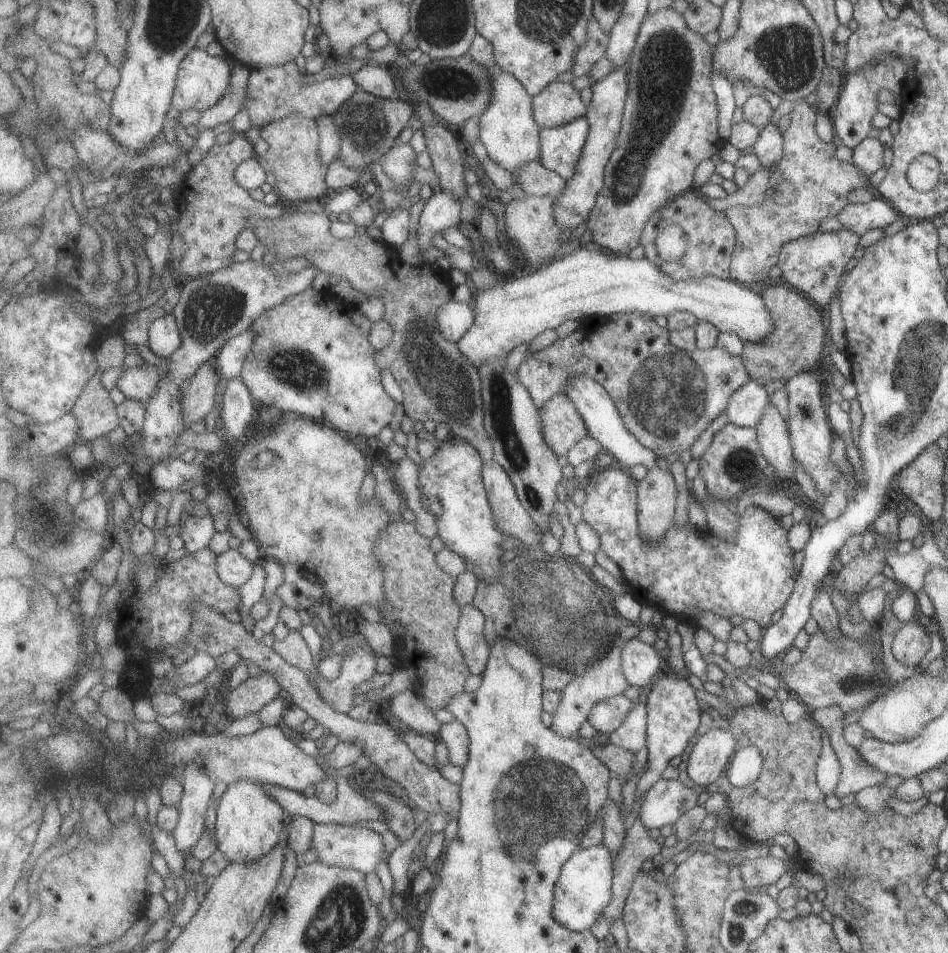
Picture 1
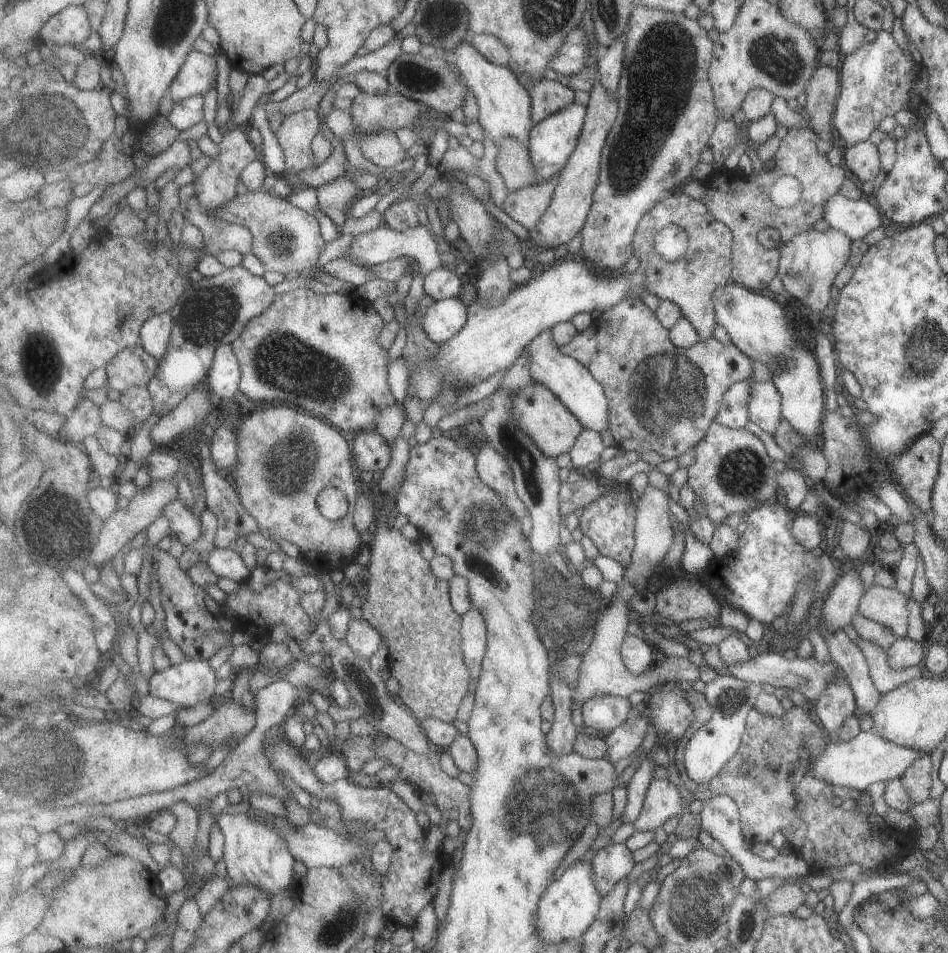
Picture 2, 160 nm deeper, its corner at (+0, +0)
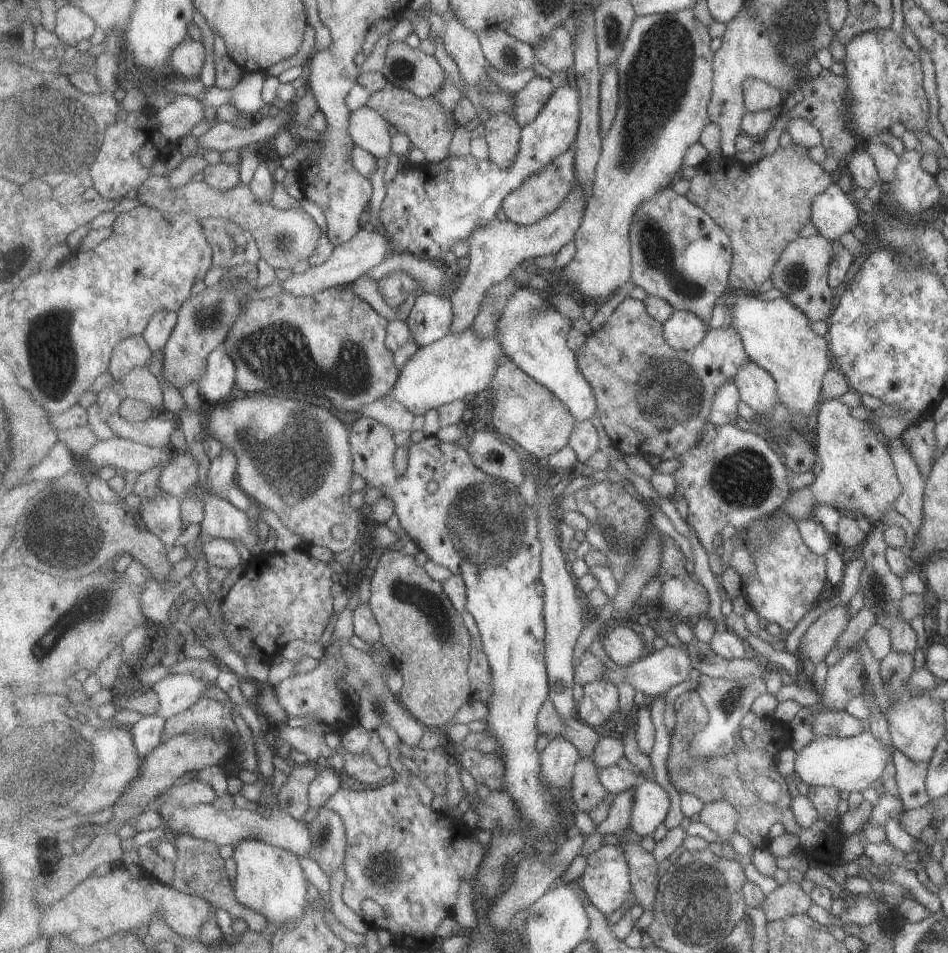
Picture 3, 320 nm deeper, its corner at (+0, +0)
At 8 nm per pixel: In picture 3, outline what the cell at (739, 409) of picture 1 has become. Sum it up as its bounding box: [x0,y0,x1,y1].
[708,383,741,426]

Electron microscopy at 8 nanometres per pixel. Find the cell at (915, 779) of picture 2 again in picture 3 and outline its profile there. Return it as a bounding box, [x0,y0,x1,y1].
[891,748,930,810]

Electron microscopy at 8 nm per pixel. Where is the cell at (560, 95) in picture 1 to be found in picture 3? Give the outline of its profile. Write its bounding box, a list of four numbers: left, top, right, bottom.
[513,77,556,127]

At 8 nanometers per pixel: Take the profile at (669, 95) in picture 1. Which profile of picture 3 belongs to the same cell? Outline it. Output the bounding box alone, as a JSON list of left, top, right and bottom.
[558,7,715,303]

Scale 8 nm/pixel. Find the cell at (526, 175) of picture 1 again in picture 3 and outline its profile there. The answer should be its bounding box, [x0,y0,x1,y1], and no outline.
[485,113,523,168]

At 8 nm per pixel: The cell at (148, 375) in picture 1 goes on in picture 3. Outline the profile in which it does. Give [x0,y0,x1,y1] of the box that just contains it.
[108,335,153,381]

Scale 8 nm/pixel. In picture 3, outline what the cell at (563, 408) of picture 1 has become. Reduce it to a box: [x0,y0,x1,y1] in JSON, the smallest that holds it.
[488,355,576,460]

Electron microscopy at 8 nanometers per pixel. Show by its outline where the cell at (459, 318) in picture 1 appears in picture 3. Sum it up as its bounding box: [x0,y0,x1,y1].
[406,292,453,348]

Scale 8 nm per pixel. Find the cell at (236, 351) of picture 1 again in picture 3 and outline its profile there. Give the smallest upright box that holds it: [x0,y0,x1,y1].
[199,345,237,404]

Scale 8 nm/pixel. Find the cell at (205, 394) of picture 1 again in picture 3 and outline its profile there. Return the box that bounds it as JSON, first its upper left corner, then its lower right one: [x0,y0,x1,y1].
[107,413,178,448]

